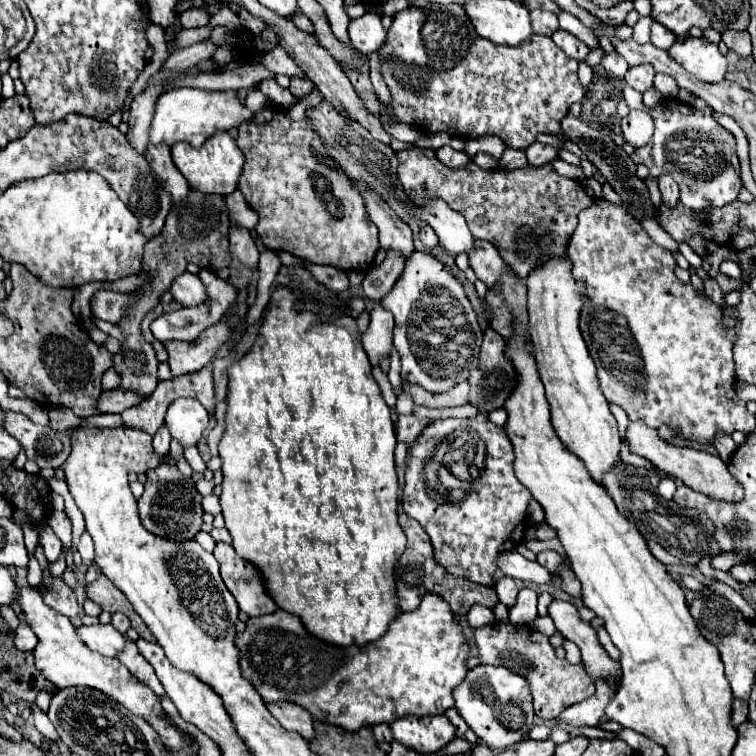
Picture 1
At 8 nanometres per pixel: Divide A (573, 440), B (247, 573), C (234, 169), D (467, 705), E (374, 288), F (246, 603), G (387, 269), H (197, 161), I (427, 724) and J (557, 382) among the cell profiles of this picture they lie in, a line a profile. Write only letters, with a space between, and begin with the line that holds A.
A J
B F
C H
D
E G
I

